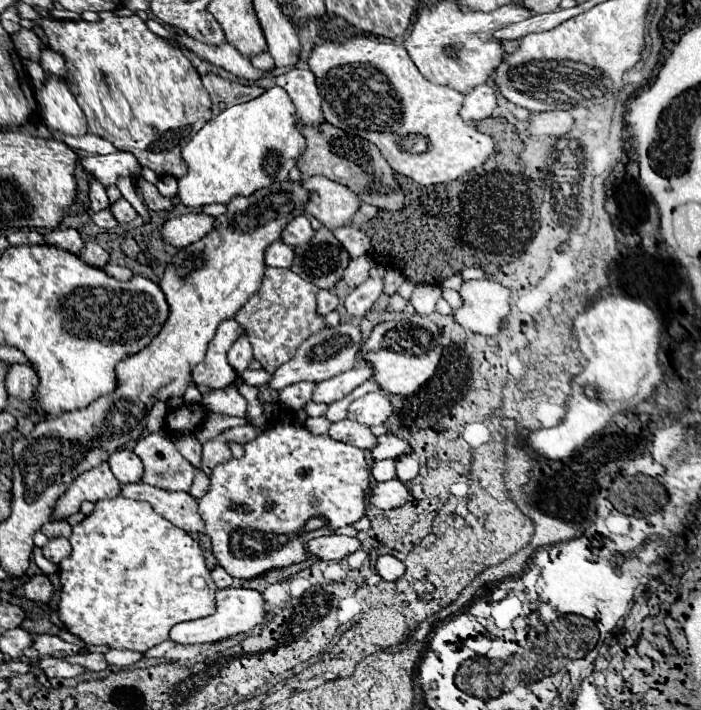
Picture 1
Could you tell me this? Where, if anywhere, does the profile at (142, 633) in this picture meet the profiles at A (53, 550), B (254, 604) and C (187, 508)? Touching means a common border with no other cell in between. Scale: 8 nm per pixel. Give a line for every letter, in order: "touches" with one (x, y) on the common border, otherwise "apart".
A: touches (69, 552)
B: touches (198, 617)
C: touches (156, 512)

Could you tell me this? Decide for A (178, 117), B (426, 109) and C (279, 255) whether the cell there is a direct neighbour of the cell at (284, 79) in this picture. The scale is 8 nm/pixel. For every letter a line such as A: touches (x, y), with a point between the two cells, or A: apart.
A: apart
B: touches (319, 93)
C: apart

